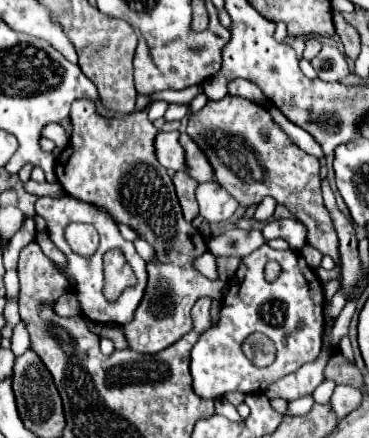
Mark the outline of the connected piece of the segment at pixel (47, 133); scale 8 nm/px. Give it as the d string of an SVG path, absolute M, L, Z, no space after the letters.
M50 123L50 125L46 125L46 127L44 127L44 131L42 131L42 135L44 135L44 137L48 137L48 139L52 139L52 141L56 143L56 147L58 147L58 149L64 149L64 147L68 145L66 129L64 129L62 125L58 125L58 123Z

